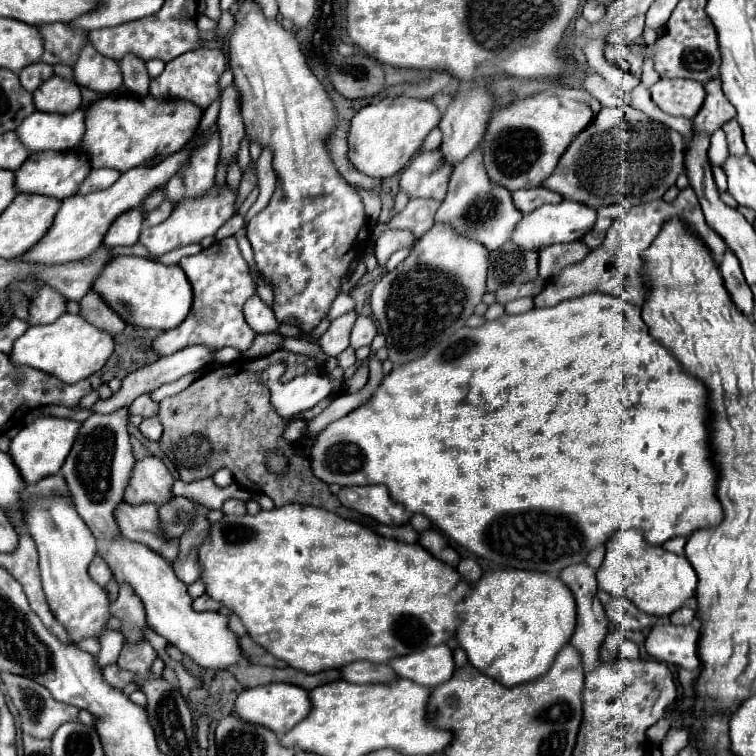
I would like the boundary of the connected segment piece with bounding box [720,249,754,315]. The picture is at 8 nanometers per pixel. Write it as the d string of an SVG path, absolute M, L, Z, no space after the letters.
M726 249L724 257L720 259L720 273L722 273L722 279L724 279L724 285L734 301L734 305L744 311L746 315L752 313L752 291L750 287L746 285L744 281L744 275L740 273L740 261L736 261L736 255Z

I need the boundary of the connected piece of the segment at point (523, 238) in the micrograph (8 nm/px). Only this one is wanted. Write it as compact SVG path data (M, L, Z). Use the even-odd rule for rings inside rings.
M562 201L558 205L542 205L540 209L522 217L522 221L512 231L510 241L520 245L520 249L532 249L532 251L540 251L554 243L578 241L594 227L594 221L596 221L594 213L596 211L592 207L586 207L586 205L574 203L574 201Z

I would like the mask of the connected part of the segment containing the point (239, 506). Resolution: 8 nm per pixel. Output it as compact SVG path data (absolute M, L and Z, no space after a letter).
M228 499L228 501L224 501L222 511L224 511L226 515L244 515L244 513L246 513L246 505L244 505L244 501Z

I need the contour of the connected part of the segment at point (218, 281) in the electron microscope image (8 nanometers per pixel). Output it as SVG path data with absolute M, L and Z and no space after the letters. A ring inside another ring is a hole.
M228 237L224 241L216 241L208 249L202 249L196 255L184 257L180 261L180 267L184 269L188 281L192 283L194 291L194 303L190 315L180 323L176 329L164 331L160 335L152 349L158 355L172 355L178 349L184 349L188 345L212 345L212 349L222 347L236 347L240 351L246 351L254 339L254 331L248 329L248 323L244 321L242 307L244 303L256 295L256 281L250 275L250 269L246 261L240 255L238 243L234 237Z

